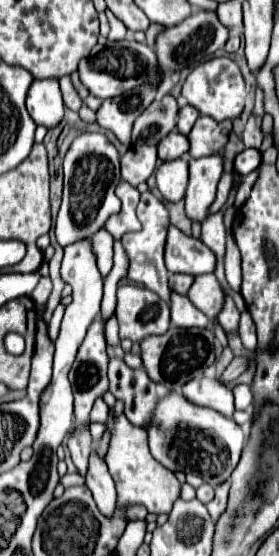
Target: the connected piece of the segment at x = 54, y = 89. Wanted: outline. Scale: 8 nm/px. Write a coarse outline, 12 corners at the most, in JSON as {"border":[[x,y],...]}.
{"border":[[34,79],[26,107],[48,129],[64,117],[58,79]]}

